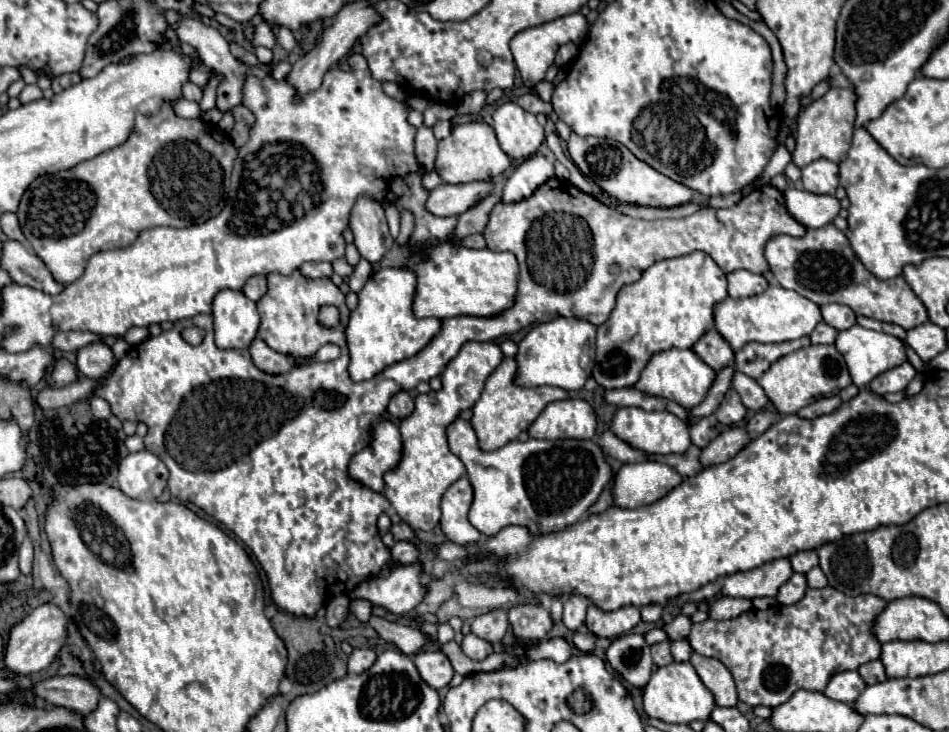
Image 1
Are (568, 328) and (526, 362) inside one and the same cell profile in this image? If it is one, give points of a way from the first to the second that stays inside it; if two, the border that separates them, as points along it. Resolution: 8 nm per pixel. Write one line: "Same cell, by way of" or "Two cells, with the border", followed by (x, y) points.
Same cell, by way of (568, 343), (544, 362)

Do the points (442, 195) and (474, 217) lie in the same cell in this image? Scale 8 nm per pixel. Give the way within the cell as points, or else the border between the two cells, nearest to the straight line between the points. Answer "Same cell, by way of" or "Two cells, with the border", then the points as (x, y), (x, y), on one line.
Two cells, with the border (457, 217), (467, 212), (469, 208), (476, 206), (481, 200), (484, 200), (489, 194), (492, 194), (496, 189)

